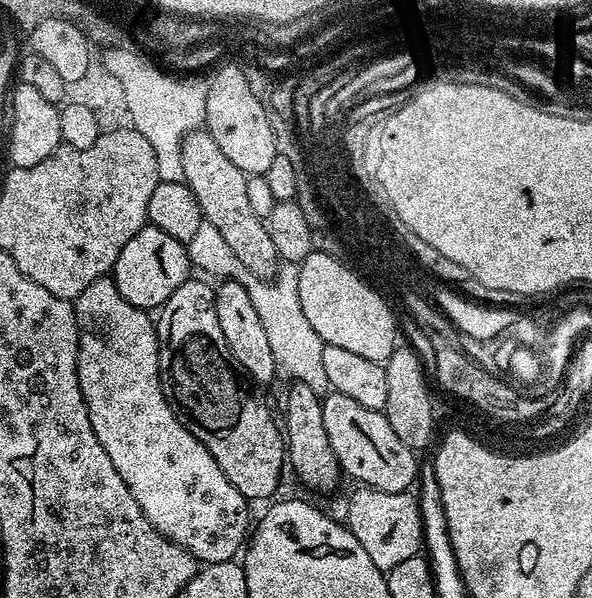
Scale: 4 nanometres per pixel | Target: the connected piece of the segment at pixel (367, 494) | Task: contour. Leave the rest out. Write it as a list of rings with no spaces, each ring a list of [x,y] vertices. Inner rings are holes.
[[[366,486],[356,489],[347,500],[345,525],[357,538],[357,542],[365,546],[365,554],[373,558],[373,566],[390,570],[400,562],[405,562],[405,558],[420,555],[424,538],[418,499],[410,491],[386,492]]]

